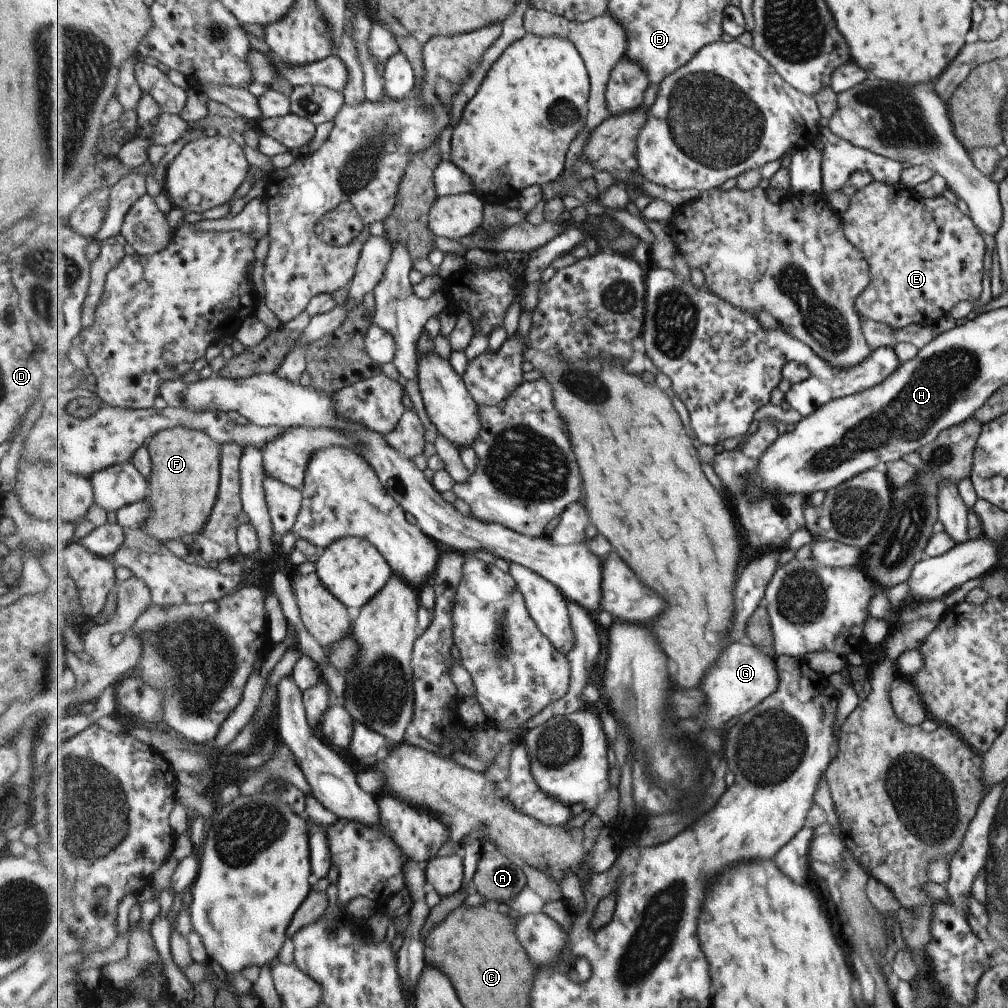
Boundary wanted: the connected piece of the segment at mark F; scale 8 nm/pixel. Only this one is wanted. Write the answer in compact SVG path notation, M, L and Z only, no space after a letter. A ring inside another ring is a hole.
M183 426L153 436L148 445L152 461L147 496L150 516L141 528L147 535L165 544L181 536L197 537L204 532L218 504L222 481L221 448L221 444L205 432Z

